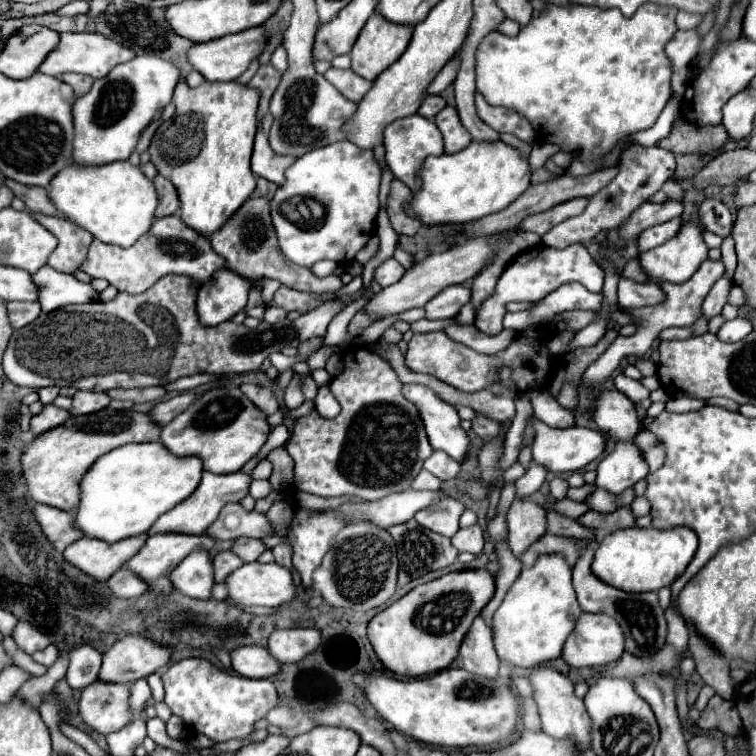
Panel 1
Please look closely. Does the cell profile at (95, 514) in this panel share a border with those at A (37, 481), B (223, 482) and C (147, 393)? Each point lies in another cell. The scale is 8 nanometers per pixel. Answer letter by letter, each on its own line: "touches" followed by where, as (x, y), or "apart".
A: touches (100, 456)
B: touches (177, 503)
C: apart

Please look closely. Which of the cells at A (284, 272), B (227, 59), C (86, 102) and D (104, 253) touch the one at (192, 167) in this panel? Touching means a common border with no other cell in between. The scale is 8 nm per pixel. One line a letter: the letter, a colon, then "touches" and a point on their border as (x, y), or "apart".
A: touches (231, 215)
B: touches (220, 82)
C: touches (173, 90)
D: touches (191, 226)

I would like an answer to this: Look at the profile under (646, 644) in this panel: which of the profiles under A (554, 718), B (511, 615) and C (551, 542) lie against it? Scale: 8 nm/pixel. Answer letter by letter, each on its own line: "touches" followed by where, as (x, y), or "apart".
A: apart
B: touches (575, 591)
C: touches (578, 551)

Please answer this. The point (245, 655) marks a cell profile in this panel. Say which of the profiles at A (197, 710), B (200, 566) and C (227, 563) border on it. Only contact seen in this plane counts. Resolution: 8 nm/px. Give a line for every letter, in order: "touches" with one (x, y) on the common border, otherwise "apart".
A: touches (249, 677)
B: apart
C: apart

